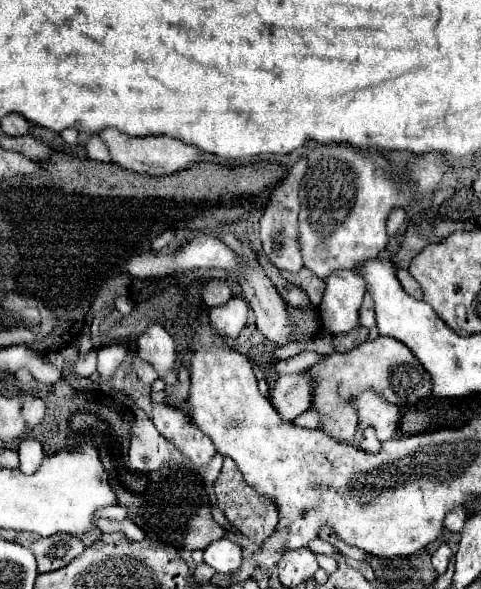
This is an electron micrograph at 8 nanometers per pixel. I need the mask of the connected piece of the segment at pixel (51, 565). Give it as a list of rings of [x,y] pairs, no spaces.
[[[20,532],[16,542],[34,552],[38,560],[38,572],[54,572],[58,568],[68,566],[74,558],[84,552],[84,540],[70,534],[54,534],[54,536],[38,536],[30,532]]]

